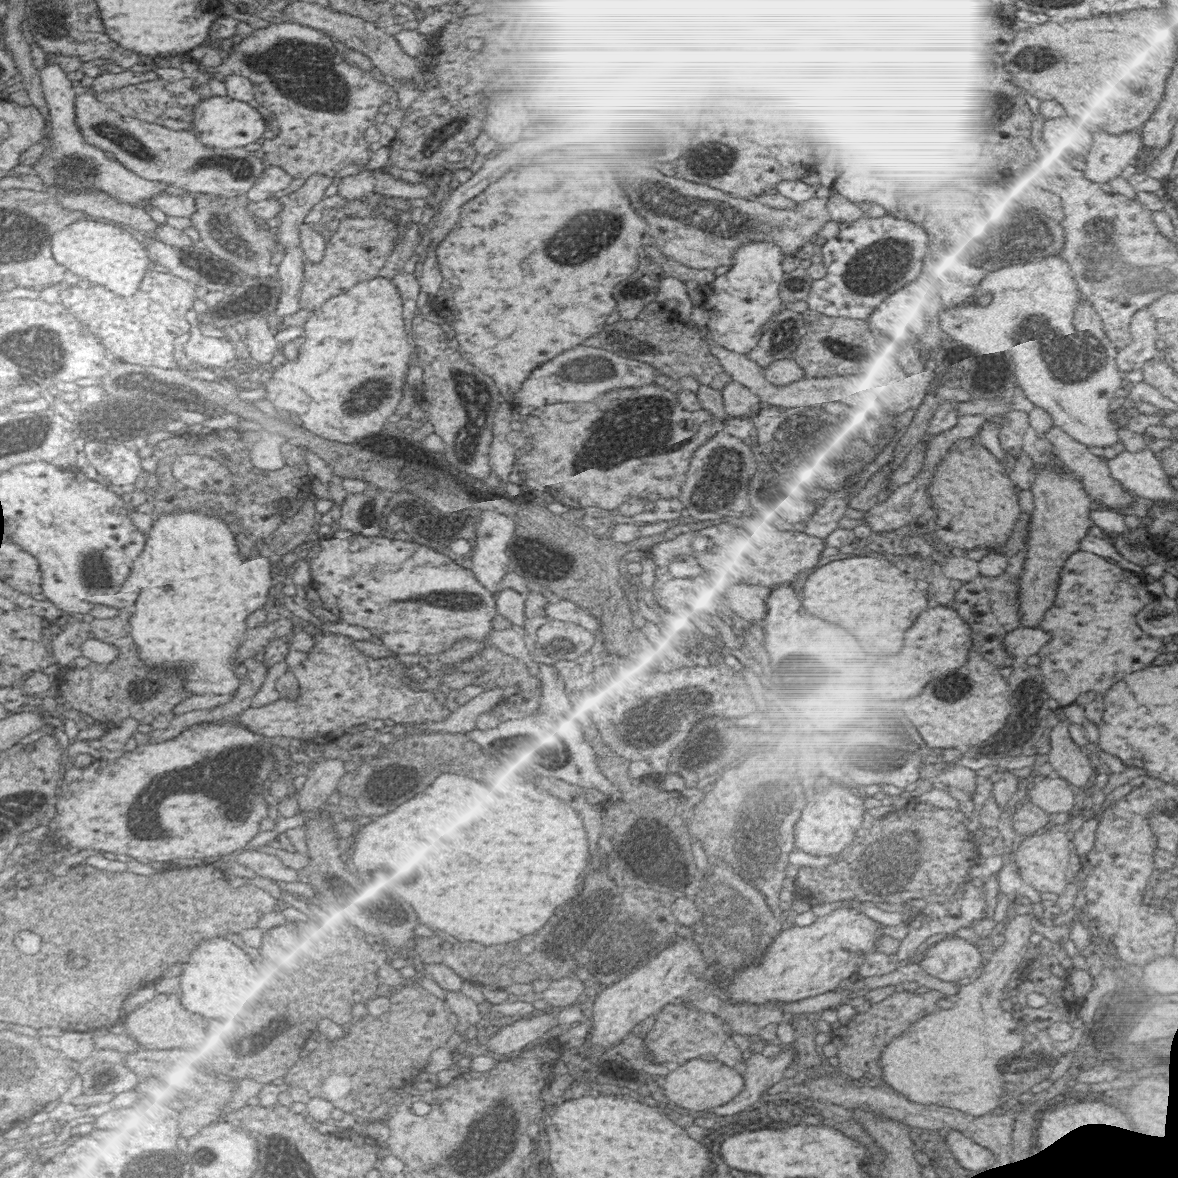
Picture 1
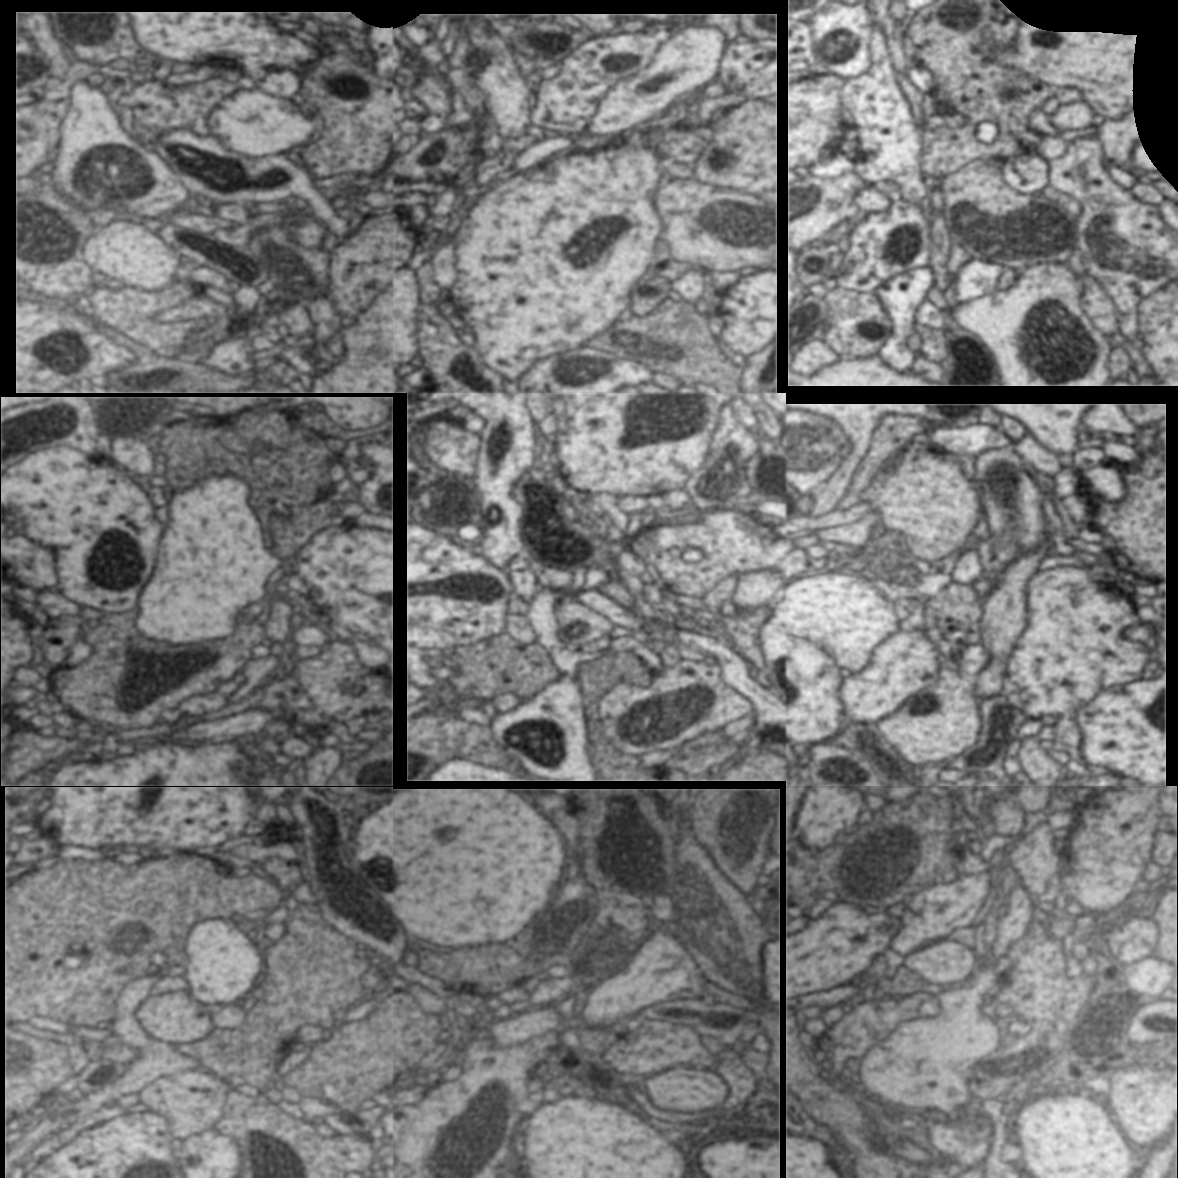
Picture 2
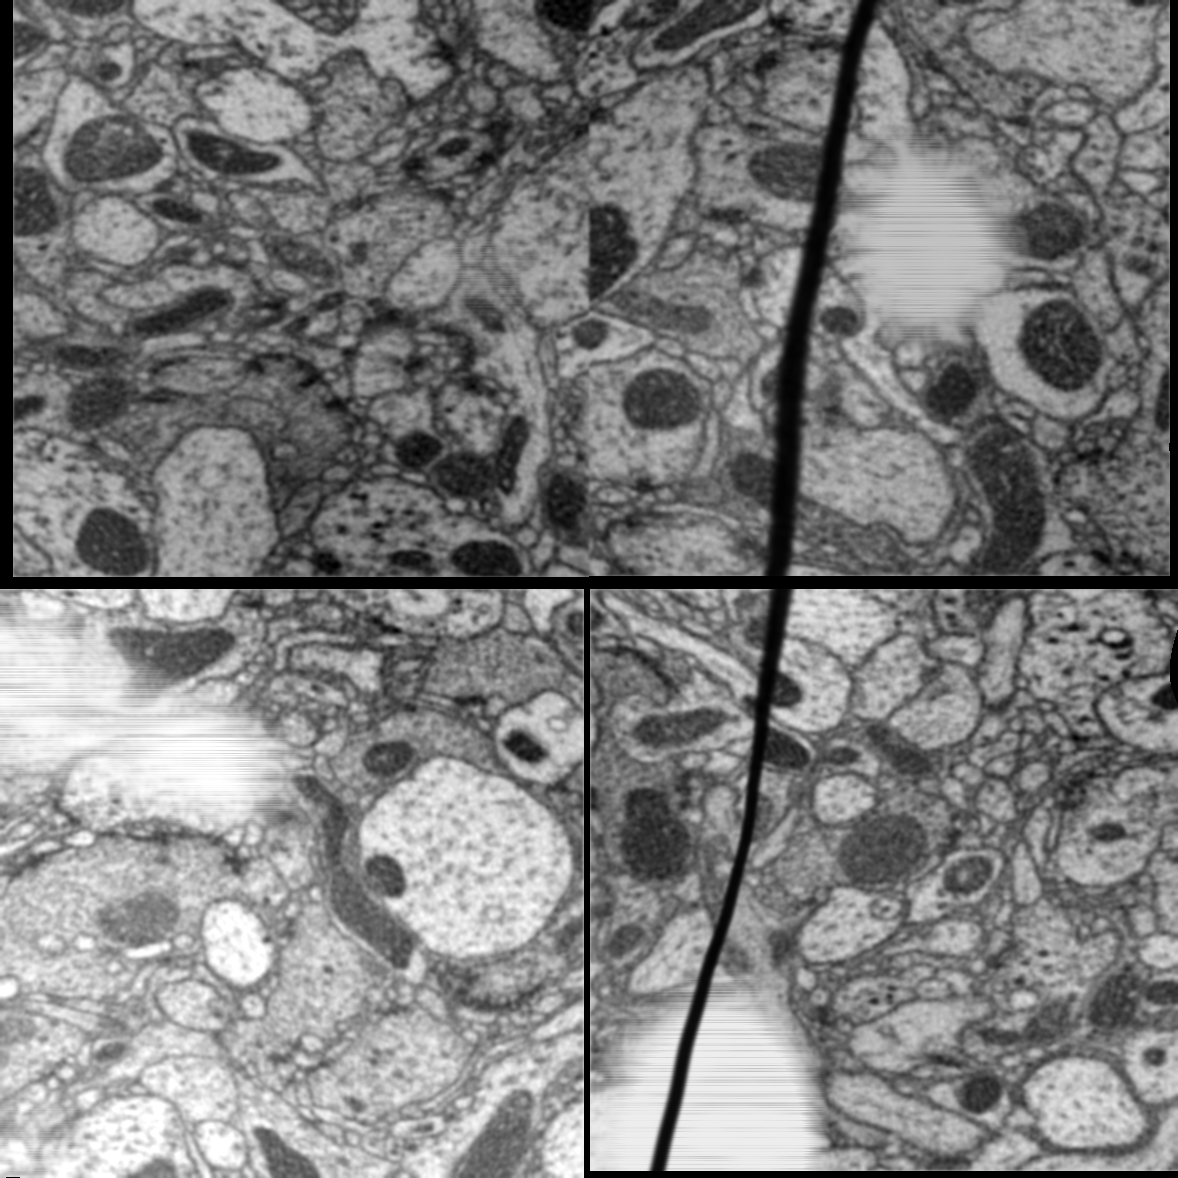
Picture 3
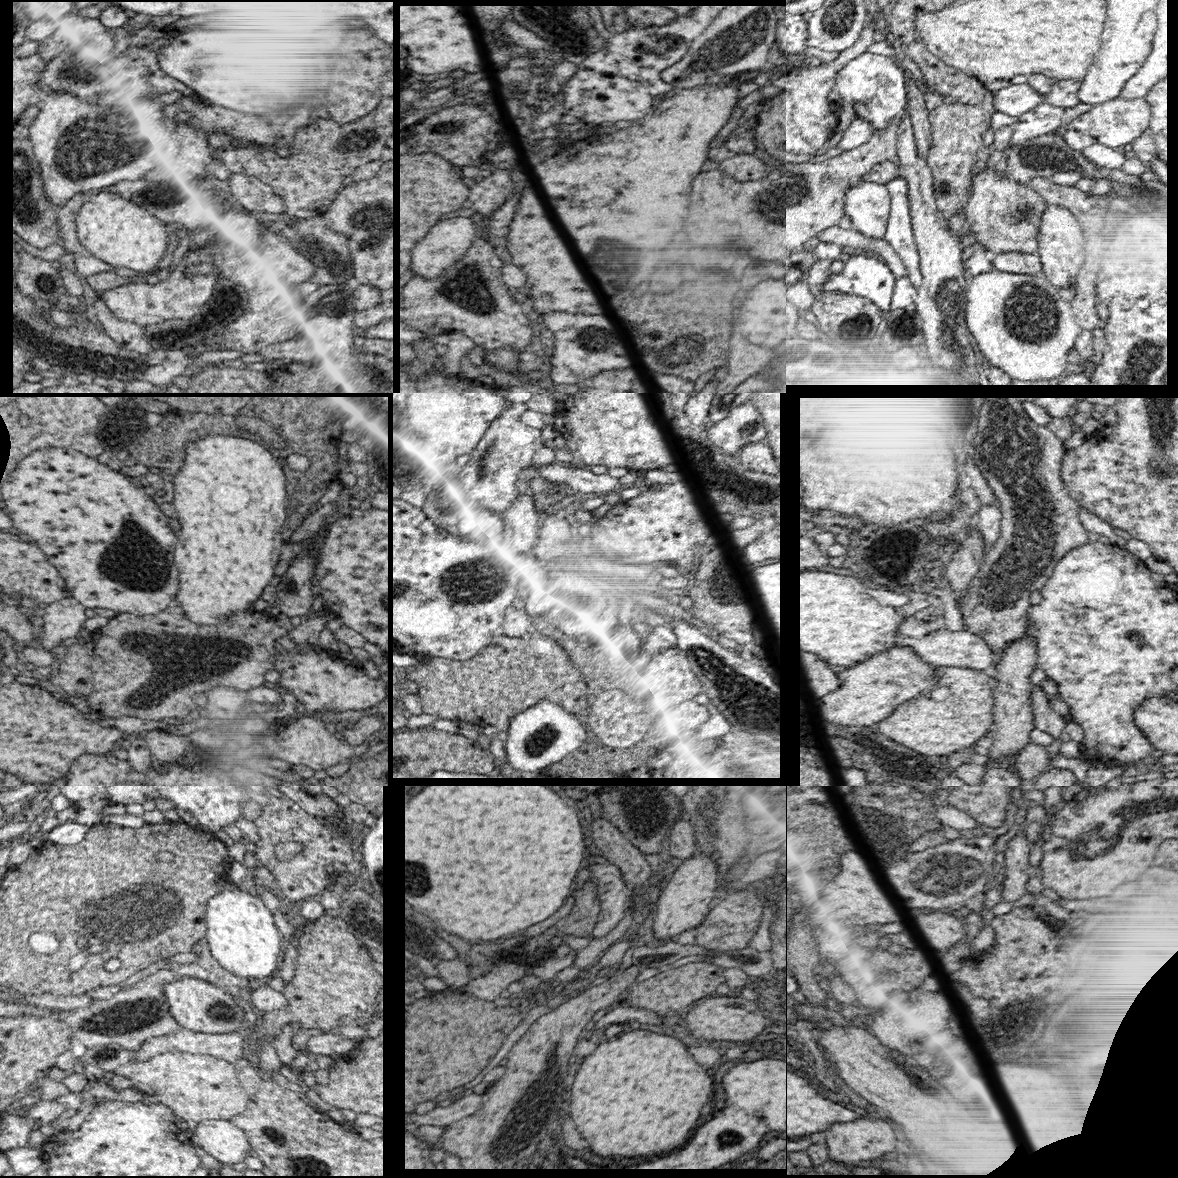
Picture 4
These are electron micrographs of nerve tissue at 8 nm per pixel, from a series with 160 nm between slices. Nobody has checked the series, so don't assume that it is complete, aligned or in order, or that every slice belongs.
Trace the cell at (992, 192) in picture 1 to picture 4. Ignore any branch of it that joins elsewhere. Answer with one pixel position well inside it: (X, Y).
(1043, 120)

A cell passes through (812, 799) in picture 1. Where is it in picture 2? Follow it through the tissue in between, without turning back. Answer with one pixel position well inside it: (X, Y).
(827, 809)

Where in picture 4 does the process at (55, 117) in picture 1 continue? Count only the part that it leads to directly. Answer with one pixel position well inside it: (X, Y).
(78, 145)

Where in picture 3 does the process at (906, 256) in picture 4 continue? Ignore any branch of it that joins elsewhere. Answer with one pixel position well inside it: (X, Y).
(873, 69)

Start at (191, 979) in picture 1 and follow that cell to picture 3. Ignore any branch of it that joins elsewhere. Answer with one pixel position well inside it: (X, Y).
(238, 946)

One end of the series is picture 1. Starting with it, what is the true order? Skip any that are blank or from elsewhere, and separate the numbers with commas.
1, 2, 3, 4

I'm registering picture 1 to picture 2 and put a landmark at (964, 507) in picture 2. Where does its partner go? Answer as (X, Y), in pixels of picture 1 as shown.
(994, 487)

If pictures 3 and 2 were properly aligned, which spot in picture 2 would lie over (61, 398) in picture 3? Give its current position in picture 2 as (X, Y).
(88, 407)

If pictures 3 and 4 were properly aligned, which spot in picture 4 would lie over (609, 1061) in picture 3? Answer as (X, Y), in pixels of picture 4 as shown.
(626, 1021)

